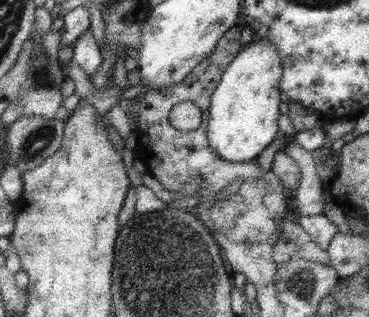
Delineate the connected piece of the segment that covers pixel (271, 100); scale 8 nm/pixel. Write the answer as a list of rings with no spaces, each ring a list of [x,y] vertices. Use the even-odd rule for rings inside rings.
[[[267,39],[252,40],[229,62],[211,94],[207,110],[207,141],[217,157],[229,163],[245,163],[249,159],[255,159],[273,138],[280,134],[277,126],[277,118],[280,115],[278,105],[284,100],[279,90],[280,76],[281,59],[277,47],[271,45]]]

